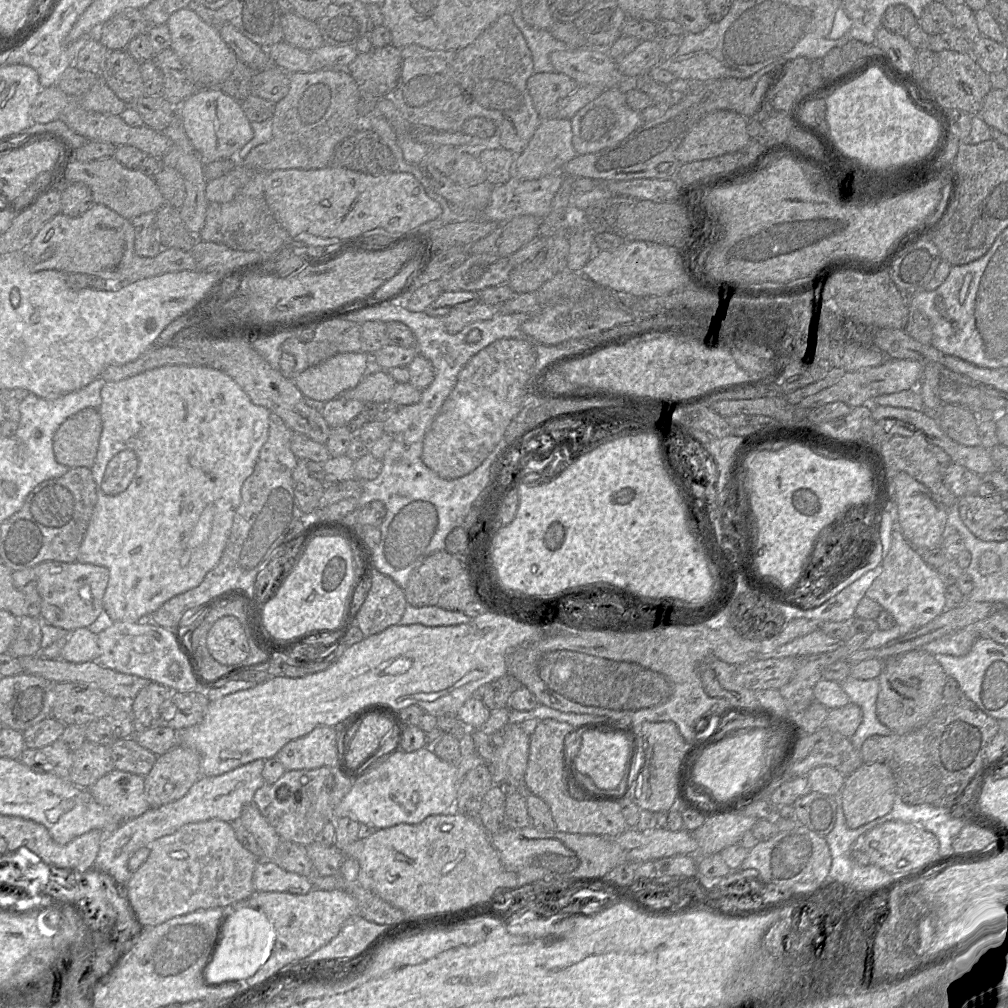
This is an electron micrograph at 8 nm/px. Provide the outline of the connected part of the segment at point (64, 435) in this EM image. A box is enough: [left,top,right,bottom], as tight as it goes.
[53,408,102,469]

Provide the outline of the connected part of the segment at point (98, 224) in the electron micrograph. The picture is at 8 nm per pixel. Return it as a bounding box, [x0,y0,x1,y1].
[23,204,197,283]

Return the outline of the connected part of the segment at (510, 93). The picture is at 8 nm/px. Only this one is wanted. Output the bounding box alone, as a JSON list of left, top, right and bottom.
[391,15,541,155]

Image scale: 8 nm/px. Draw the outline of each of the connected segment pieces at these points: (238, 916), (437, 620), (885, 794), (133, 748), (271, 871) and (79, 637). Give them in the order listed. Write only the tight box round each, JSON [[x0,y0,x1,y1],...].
[[204,908,275,985],[399,604,471,627],[841,763,896,829],[109,738,157,777],[253,859,313,894],[59,628,99,663]]

